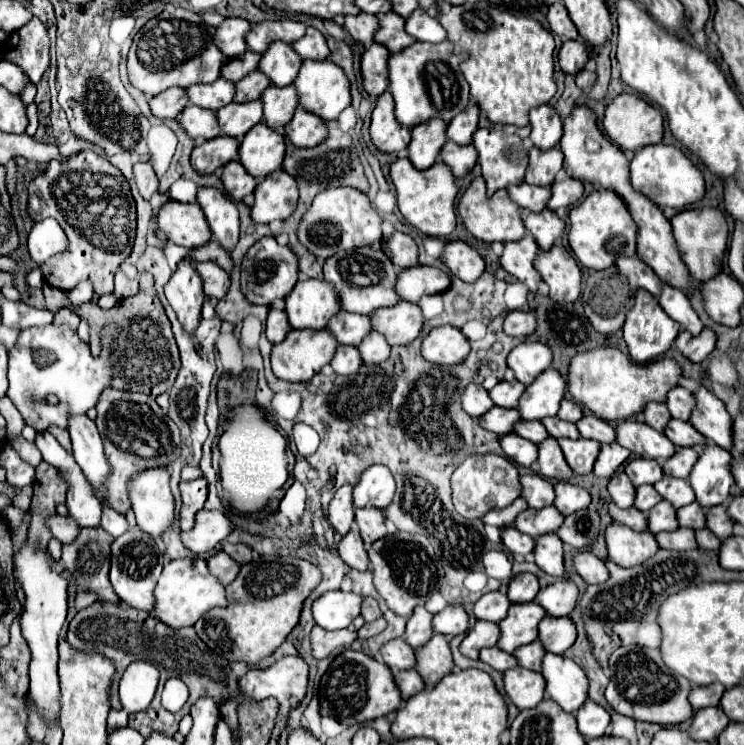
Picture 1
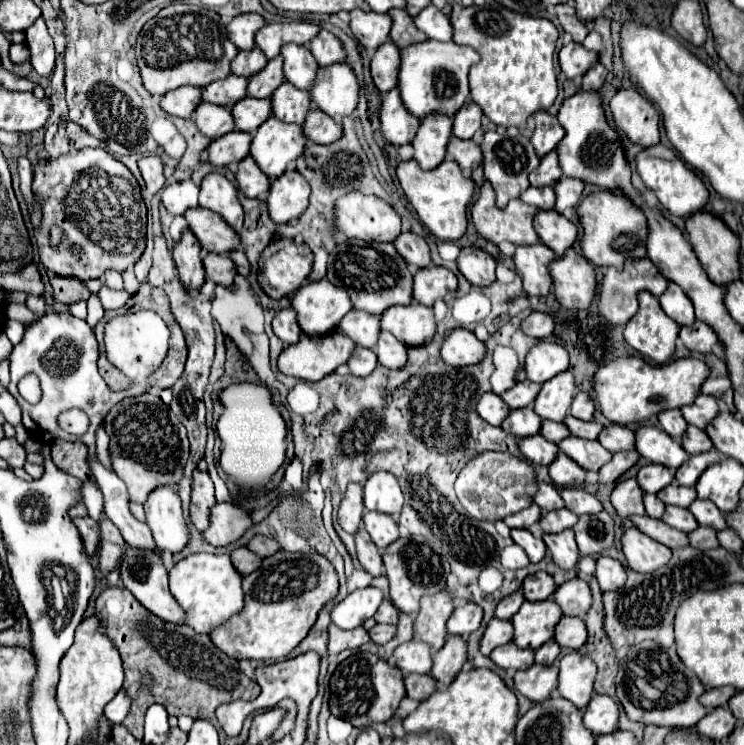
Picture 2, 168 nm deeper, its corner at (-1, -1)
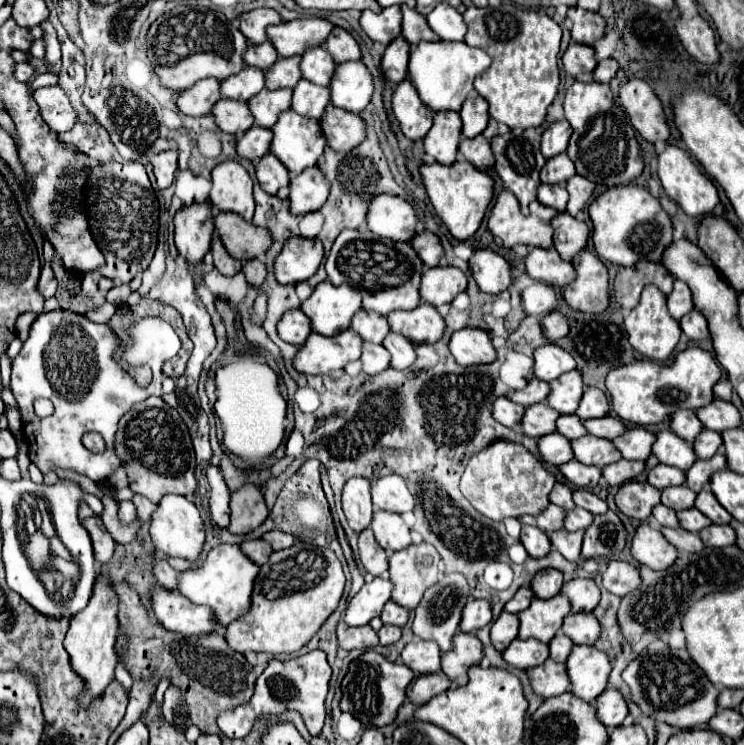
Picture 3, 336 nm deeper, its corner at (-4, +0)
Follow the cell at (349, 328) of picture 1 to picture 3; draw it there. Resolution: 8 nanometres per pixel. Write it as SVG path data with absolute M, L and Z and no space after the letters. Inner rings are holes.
M365 309L355 313L355 317L351 319L351 329L359 333L363 341L369 341L369 343L381 343L385 335L389 333L387 319L373 311L365 311Z

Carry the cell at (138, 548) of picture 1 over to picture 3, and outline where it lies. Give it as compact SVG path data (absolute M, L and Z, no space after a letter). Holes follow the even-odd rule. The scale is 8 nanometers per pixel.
M159 583L151 587L151 609L165 629L181 635L201 635L219 629L209 607L195 605L179 591L169 591Z

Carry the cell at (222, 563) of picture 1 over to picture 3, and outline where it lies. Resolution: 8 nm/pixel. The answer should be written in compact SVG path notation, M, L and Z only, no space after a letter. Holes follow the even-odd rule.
M261 539L257 541L243 541L241 543L241 551L255 563L255 565L263 565L267 563L267 559L271 557L271 547L267 543L263 543Z

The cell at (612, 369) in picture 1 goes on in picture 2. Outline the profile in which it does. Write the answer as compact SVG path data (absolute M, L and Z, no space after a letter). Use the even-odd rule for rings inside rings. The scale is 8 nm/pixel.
M626 356L604 364L594 374L594 392L602 408L602 414L614 424L636 424L644 422L650 416L656 416L670 408L682 408L692 404L700 394L704 380L708 378L710 368L698 358L680 358L668 364L650 364L636 356Z

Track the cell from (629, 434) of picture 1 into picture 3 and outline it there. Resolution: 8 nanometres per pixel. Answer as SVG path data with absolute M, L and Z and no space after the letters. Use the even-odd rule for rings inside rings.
M671 431L657 433L657 441L653 443L653 455L659 459L659 463L677 467L681 471L687 471L697 459L693 447Z

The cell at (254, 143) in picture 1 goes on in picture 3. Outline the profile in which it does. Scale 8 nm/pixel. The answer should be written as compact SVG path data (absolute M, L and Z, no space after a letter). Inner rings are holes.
M291 109L279 115L271 131L273 139L269 153L275 155L291 175L317 165L327 145L319 121L295 115L295 111Z

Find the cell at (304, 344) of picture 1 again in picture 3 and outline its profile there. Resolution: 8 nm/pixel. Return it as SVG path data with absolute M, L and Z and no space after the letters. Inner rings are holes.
M347 329L335 337L311 333L297 351L293 367L305 375L325 375L331 369L343 369L349 361L361 357L361 339L355 331Z

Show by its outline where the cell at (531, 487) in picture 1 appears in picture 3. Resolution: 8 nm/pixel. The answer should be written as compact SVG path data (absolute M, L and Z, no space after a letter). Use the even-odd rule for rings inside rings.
M555 483L553 491L551 491L551 495L549 495L549 501L551 501L553 505L559 505L559 507L565 509L565 511L569 511L569 509L575 507L575 503L573 503L573 499L571 499L571 489L569 489L567 485L563 485L563 483Z

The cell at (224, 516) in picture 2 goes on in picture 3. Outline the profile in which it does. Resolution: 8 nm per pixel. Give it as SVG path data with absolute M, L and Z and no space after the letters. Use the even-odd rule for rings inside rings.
M245 485L231 495L231 523L229 531L235 535L247 535L249 531L257 529L269 515L263 493L255 485Z

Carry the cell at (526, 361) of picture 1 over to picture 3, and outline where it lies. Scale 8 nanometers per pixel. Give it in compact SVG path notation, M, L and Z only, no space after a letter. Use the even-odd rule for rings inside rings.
M547 343L535 351L535 377L549 383L571 369L575 369L575 359L571 359L559 345Z

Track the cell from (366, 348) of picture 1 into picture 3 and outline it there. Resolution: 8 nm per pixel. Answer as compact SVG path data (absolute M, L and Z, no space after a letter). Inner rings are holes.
M389 333L383 341L383 347L391 353L391 367L393 369L407 369L415 361L415 349L409 339L397 333Z

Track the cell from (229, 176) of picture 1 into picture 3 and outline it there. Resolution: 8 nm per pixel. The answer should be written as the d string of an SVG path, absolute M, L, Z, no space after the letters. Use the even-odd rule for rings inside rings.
M267 153L257 165L255 165L255 175L263 191L269 195L275 195L281 187L289 185L289 173L287 169L275 159L271 153Z

